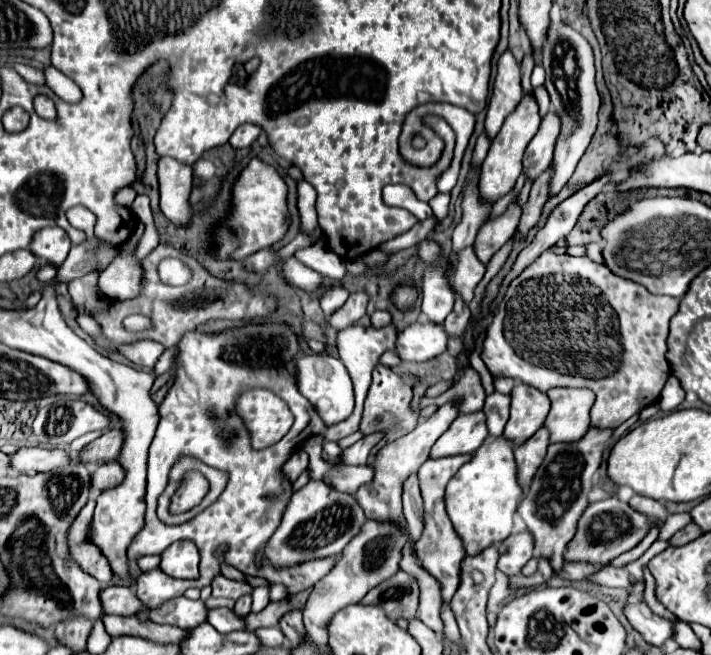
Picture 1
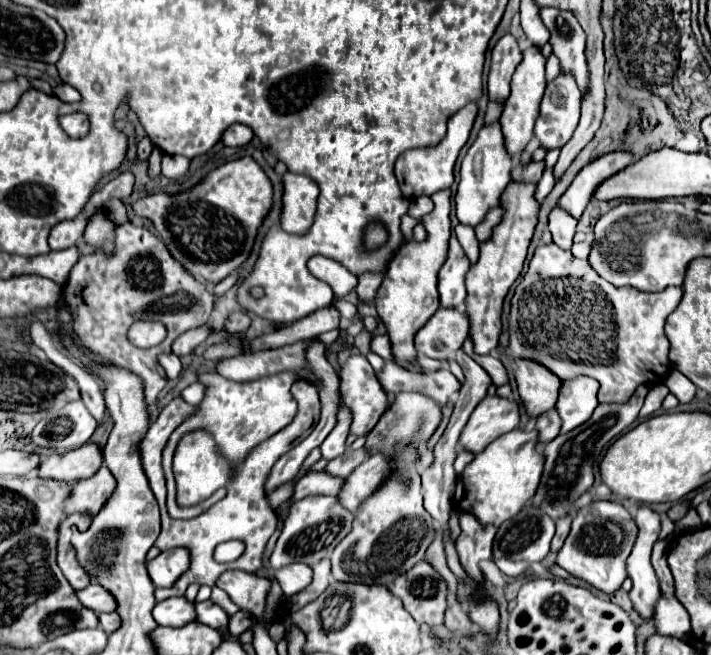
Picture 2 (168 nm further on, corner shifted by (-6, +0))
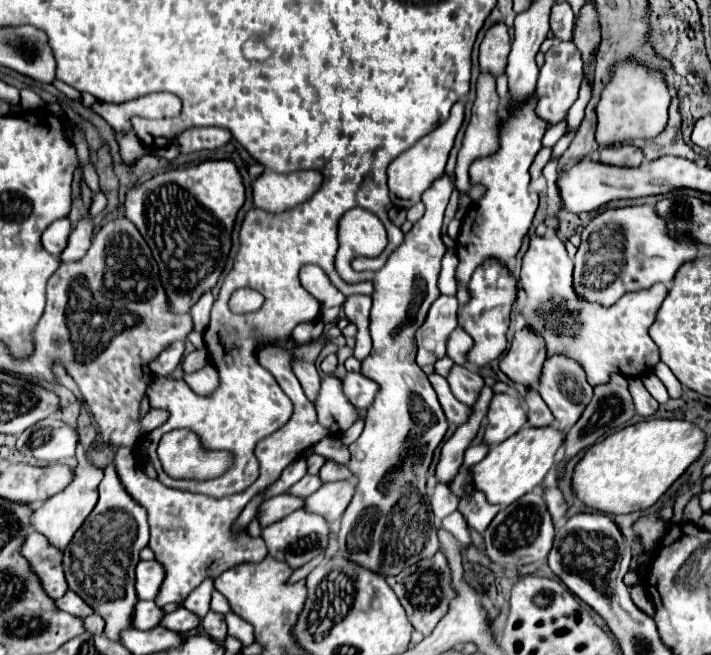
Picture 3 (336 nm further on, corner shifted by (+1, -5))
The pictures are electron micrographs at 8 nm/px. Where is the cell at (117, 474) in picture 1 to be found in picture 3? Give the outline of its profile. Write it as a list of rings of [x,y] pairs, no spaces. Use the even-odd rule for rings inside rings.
[[[78,455],[78,467],[76,467],[76,477],[74,481],[60,493],[56,493],[54,497],[50,497],[48,501],[44,501],[32,515],[32,525],[38,533],[46,535],[48,541],[52,545],[56,545],[58,549],[64,549],[70,539],[74,537],[74,533],[82,527],[82,523],[86,521],[86,517],[90,515],[90,511],[94,509],[96,501],[98,501],[98,483],[102,481],[102,469],[94,467],[92,463],[88,463],[84,459],[84,455]]]

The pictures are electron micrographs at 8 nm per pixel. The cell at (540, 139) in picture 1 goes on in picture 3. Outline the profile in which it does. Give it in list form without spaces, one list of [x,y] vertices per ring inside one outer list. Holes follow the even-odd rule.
[[[554,41],[552,49],[546,53],[546,63],[540,69],[540,77],[538,77],[538,85],[536,85],[536,115],[540,119],[544,119],[548,125],[556,125],[560,121],[566,119],[568,109],[574,105],[574,101],[578,99],[578,89],[582,83],[582,55],[580,51],[574,47],[574,43],[560,43]]]

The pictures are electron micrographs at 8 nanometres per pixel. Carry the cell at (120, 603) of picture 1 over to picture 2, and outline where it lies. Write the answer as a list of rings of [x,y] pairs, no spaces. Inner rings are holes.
[[[91,584],[83,590],[79,590],[77,598],[79,598],[79,602],[83,602],[85,608],[89,608],[97,614],[115,610],[115,598],[111,598],[111,594],[107,594],[107,590],[103,590],[99,584]]]

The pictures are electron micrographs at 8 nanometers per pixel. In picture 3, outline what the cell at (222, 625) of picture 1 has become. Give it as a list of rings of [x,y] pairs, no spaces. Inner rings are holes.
[[[180,607],[172,613],[166,613],[166,617],[162,619],[162,625],[172,631],[178,631],[178,633],[188,633],[188,631],[198,629],[202,625],[202,619],[194,613],[190,613],[186,607]]]

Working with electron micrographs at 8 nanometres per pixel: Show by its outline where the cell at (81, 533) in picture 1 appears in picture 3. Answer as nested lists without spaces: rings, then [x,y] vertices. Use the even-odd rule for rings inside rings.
[[[38,531],[30,533],[22,545],[22,555],[30,561],[32,569],[42,581],[44,591],[52,599],[60,599],[60,595],[68,591],[68,583],[62,571],[62,551],[56,551],[56,547],[52,547],[44,535]]]

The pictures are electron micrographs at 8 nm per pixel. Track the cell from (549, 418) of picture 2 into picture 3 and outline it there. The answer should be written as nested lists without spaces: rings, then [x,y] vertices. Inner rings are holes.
[[[526,391],[526,405],[528,405],[528,423],[532,427],[550,427],[554,423],[548,405],[542,401],[538,391]]]

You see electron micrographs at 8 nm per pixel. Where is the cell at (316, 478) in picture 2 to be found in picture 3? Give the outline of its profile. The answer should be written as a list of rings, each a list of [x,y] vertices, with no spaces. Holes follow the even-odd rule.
[[[282,493],[282,495],[270,497],[270,499],[266,499],[266,501],[262,503],[262,507],[258,509],[260,525],[262,525],[262,527],[268,527],[268,525],[284,519],[284,517],[290,515],[292,511],[302,509],[302,507],[304,507],[304,499],[302,499],[302,497],[296,497],[296,495]]]

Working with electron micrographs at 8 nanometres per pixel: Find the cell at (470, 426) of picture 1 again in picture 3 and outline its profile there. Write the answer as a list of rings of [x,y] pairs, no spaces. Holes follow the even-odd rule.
[[[494,395],[484,419],[484,439],[482,443],[498,445],[500,441],[514,435],[526,423],[526,413],[522,401],[510,395]]]

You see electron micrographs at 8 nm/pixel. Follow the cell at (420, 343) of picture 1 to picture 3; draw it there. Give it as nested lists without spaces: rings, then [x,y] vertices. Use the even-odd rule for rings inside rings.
[[[440,295],[424,321],[424,325],[416,331],[416,347],[418,347],[418,365],[434,365],[438,359],[446,355],[448,335],[458,327],[458,301],[456,297]]]

